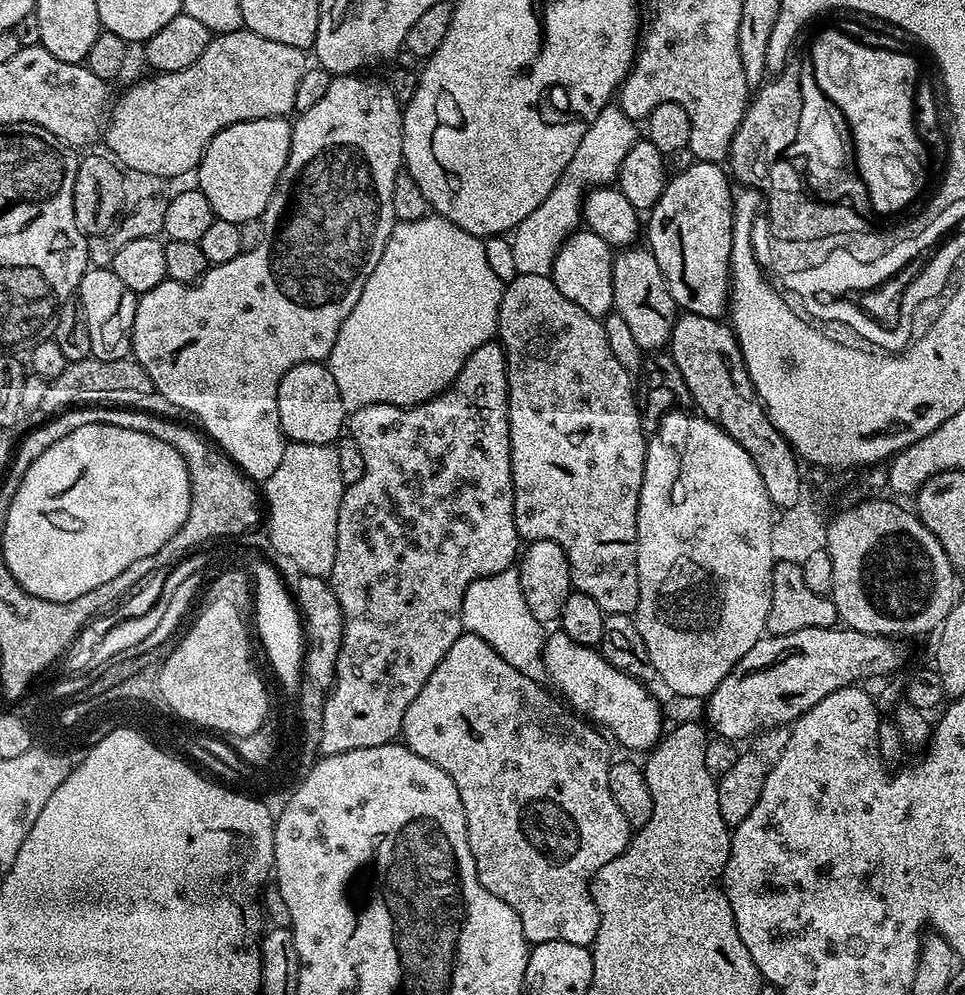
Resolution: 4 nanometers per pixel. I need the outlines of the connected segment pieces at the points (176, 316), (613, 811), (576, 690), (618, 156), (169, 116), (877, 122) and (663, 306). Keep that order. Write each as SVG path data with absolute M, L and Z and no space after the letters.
M349 74L333 78L326 95L315 106L310 106L310 110L295 117L297 120L292 124L290 155L262 217L264 237L261 241L253 249L240 252L238 258L230 258L230 262L209 266L199 280L192 284L165 278L158 286L154 286L154 290L143 293L137 299L131 355L142 366L142 370L150 374L150 382L154 382L157 397L161 401L169 400L174 407L197 416L201 424L199 427L211 437L215 447L253 482L268 480L282 462L286 437L278 418L278 382L282 382L286 370L302 362L327 361L338 338L338 330L342 330L342 322L346 322L350 310L354 310L362 294L362 286L366 286L366 278L374 274L374 266L378 266L378 258L382 258L382 250L386 250L386 242L393 226L398 222L394 214L394 178L401 172L404 163L404 114L398 96L397 100L395 94L382 81L371 80L368 74Z
M465 631L446 650L446 658L434 666L434 674L426 678L426 686L418 690L418 698L410 702L410 710L406 710L406 718L402 729L403 743L414 754L426 758L426 762L434 762L438 770L450 774L450 782L458 786L458 798L462 798L462 806L466 814L466 830L470 838L470 854L474 854L474 866L478 870L478 882L494 894L494 898L502 898L514 914L518 914L518 922L522 922L522 934L529 945L542 942L574 942L574 946L588 948L596 941L600 915L592 901L592 880L606 866L606 862L614 862L626 850L630 839L630 829L622 810L614 802L614 794L610 794L610 774L608 766L608 744L604 741L605 733L597 730L587 719L581 718L575 711L569 710L551 691L543 688L540 680L531 680L520 670L514 670L490 642L478 638L473 632Z
M562 631L553 632L544 641L542 663L547 679L556 683L555 691L581 717L609 733L612 731L622 747L651 749L660 740L662 727L660 704L644 689L647 687L630 674L622 674L622 670L610 666L595 647L574 642L574 638Z
M615 103L607 104L602 114L590 122L590 130L586 130L582 142L578 142L578 150L574 150L574 158L570 158L554 190L546 194L546 202L542 202L542 206L538 206L538 210L533 210L528 217L522 218L522 222L511 233L517 273L543 276L551 273L556 251L581 227L586 193L593 186L611 185L619 177L622 162L626 154L630 154L630 146L637 142L636 128L637 121L632 120Z
M247 30L239 32L221 32L213 35L210 46L206 46L206 50L202 50L202 58L198 58L198 62L193 62L190 66L186 66L186 70L178 70L177 72L161 72L153 75L153 80L140 80L137 84L132 84L120 97L115 97L114 103L111 105L110 111L106 116L106 127L102 133L103 143L108 143L107 151L129 173L141 172L144 176L184 176L200 167L200 159L206 150L206 146L214 138L214 134L218 134L222 130L226 130L226 126L234 126L238 122L250 122L258 118L274 118L275 116L287 117L288 111L291 113L295 109L294 93L298 90L298 82L302 78L302 74L310 67L310 60L306 57L305 49L295 48L294 46L286 46L283 42L270 42L270 38L262 38L258 34Z
M826 32L818 37L812 44L812 53L810 59L814 66L814 74L818 78L818 86L842 110L846 118L848 128L852 132L852 147L856 154L856 170L859 172L862 182L868 191L868 197L872 203L873 213L888 216L891 212L900 212L920 191L924 188L924 179L928 176L928 164L924 161L924 144L920 141L920 136L916 133L916 64L904 52L891 52L888 48L871 48L868 44L859 44L856 40L851 40L848 36L842 36L838 32Z
M644 246L621 248L613 255L612 273L614 274L612 306L630 325L634 342L638 342L638 346L645 353L656 354L667 349L672 338L672 327L676 325L678 309L670 294L670 286L666 282L664 272L658 266L654 254Z

